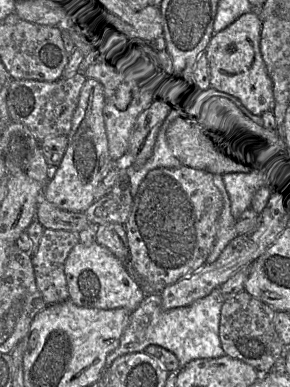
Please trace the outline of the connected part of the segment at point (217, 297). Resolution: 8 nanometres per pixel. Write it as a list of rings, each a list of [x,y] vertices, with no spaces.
[[[216,288],[189,306],[164,310],[160,294],[146,294],[137,309],[130,314],[118,347],[106,358],[105,368],[109,368],[116,358],[143,352],[149,345],[158,345],[172,352],[179,361],[180,369],[196,359],[226,355],[219,338],[220,314],[224,302],[220,288]]]

